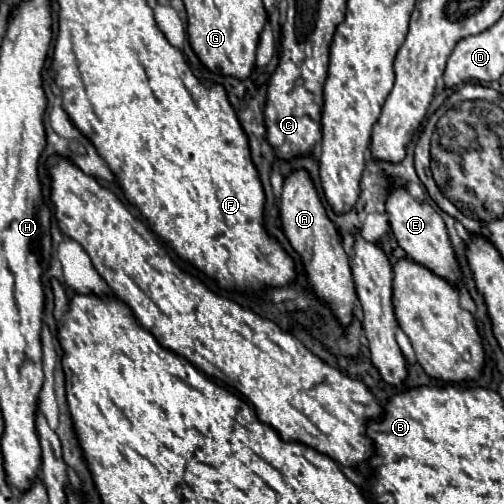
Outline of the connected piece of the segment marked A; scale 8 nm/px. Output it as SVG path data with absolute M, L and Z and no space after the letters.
M305 169L291 171L283 181L281 191L281 207L279 207L283 231L287 233L287 239L291 241L291 247L301 255L309 283L319 299L331 305L335 315L341 319L341 323L349 323L353 315L353 305L357 301L355 297L355 283L351 277L349 257L341 247L341 237L333 225L333 221L327 217L327 211L317 195L317 189Z

